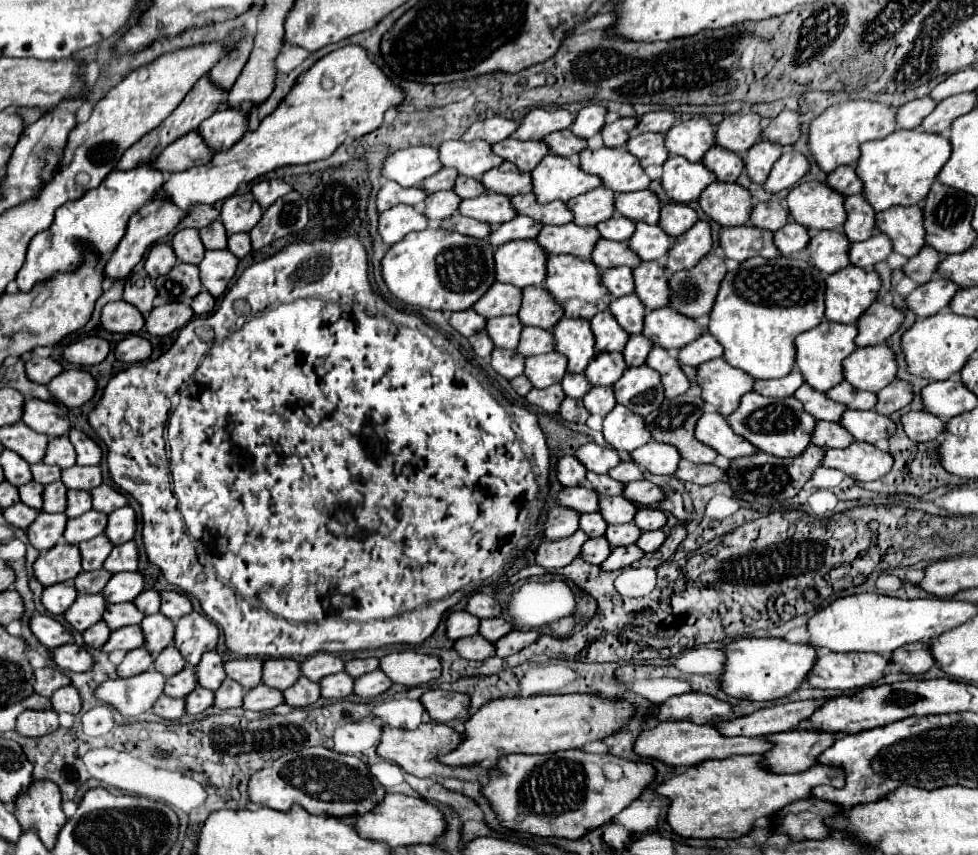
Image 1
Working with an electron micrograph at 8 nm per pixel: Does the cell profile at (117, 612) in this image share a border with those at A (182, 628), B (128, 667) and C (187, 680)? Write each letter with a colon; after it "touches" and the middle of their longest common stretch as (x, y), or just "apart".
A: apart
B: apart
C: apart

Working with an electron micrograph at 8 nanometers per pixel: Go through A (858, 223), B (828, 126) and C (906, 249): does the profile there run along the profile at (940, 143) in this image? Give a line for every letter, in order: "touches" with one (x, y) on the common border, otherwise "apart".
A: touches (867, 202)
B: touches (871, 140)
C: touches (899, 205)

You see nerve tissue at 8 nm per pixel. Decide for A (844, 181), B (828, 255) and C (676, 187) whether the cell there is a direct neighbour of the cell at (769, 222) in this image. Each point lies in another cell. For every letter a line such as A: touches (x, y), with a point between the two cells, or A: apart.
A: apart
B: apart
C: apart

